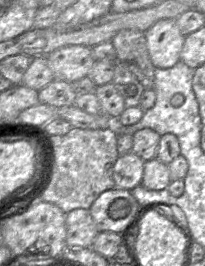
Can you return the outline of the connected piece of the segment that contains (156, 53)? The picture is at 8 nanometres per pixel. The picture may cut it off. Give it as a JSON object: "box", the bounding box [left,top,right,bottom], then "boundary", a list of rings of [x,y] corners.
{"box":[145,19,185,69],"boundary":[[[162,19],[145,33],[147,48],[155,68],[168,69],[180,60],[185,36],[176,20]]]}

